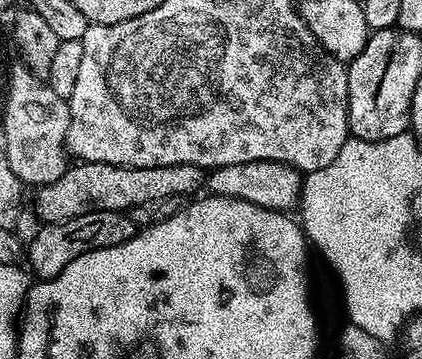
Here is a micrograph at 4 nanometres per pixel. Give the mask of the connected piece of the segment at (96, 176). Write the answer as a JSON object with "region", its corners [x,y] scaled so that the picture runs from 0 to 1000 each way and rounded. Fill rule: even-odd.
{"region":[[[178,451],[161,465],[154,485],[145,485],[145,496],[135,496],[135,507],[104,513],[90,526],[92,549],[83,557],[83,579],[102,618],[171,613],[213,591],[301,591],[310,579],[339,577],[346,582],[403,546],[460,549],[469,538],[462,532],[476,524],[483,501],[483,471],[469,468],[464,457],[299,468],[284,457]]]}

